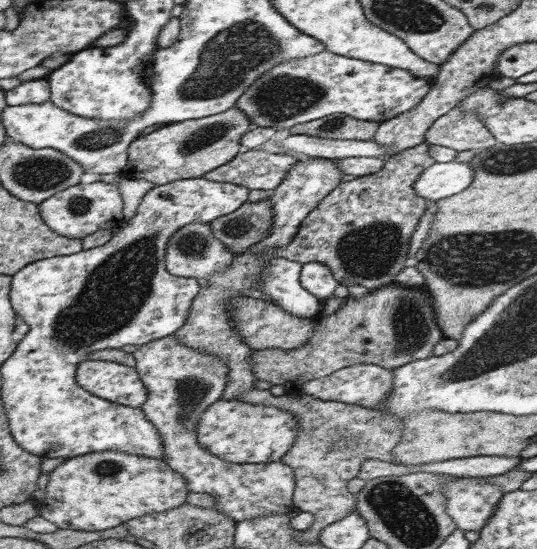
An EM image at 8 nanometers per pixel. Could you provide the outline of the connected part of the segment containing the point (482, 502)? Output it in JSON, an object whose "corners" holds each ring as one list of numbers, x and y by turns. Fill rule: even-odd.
{"corners":[[453,477,444,484,444,496,447,496,447,512,456,523,456,528,464,530,479,530,490,514,495,510,502,492,498,486,479,477]]}

